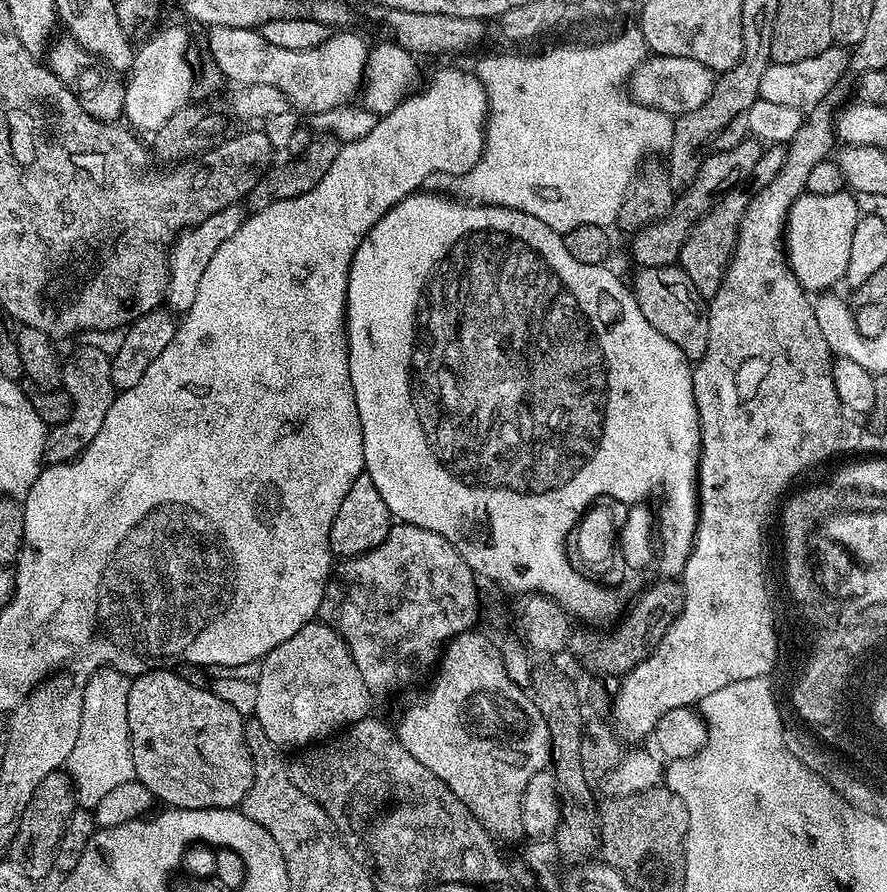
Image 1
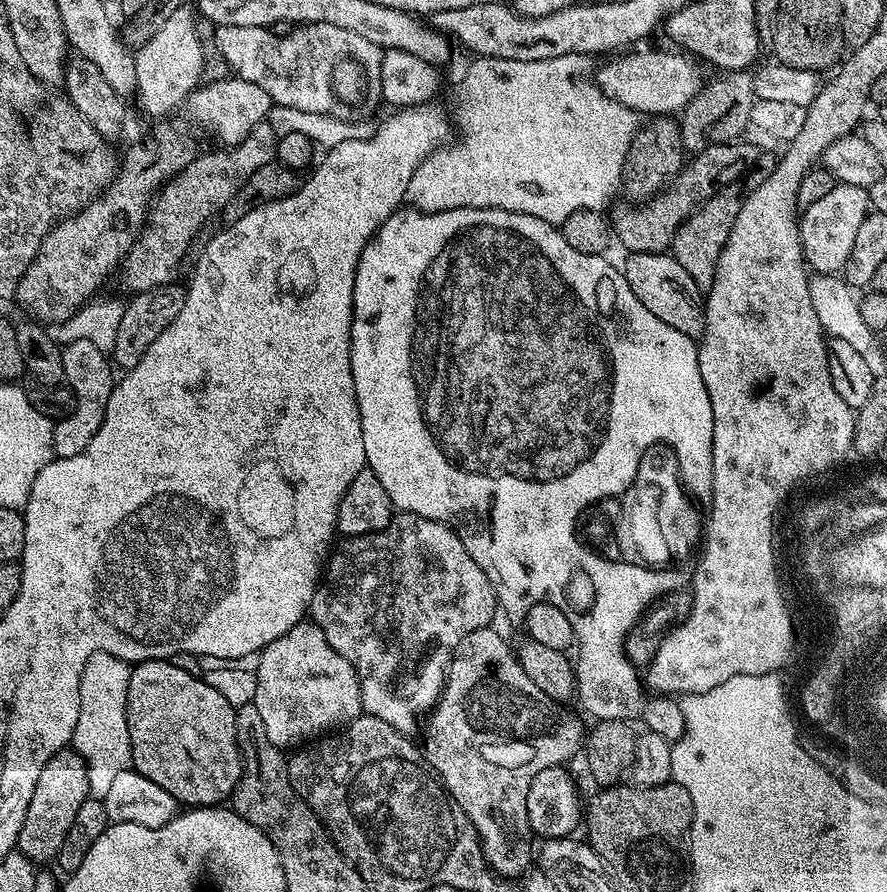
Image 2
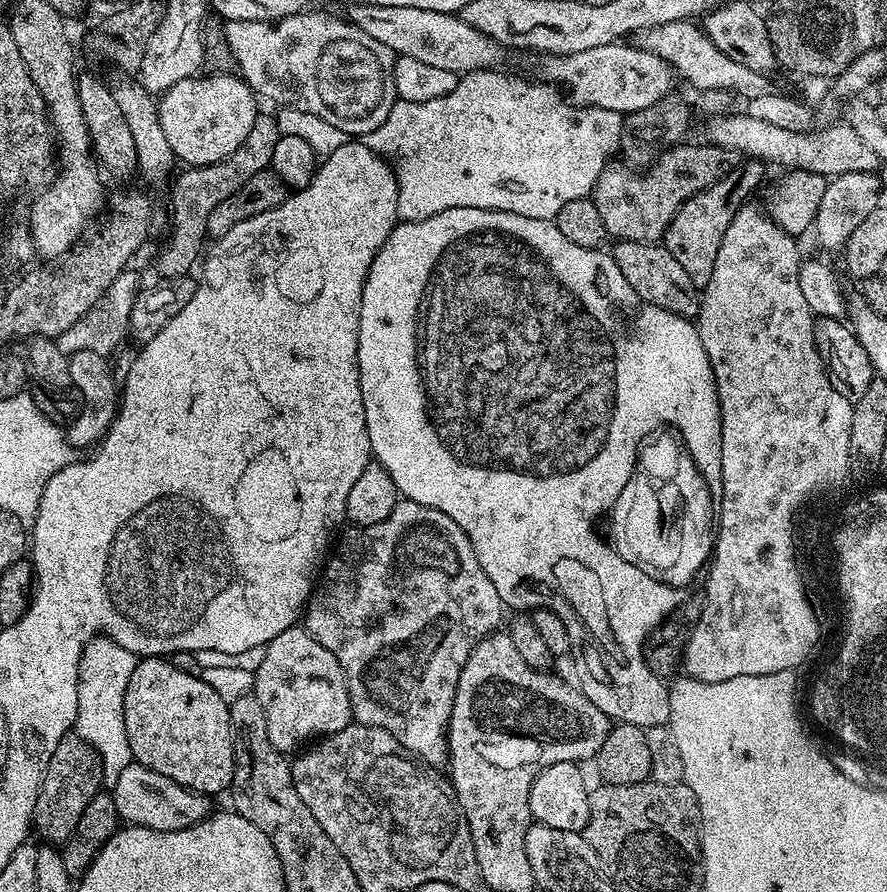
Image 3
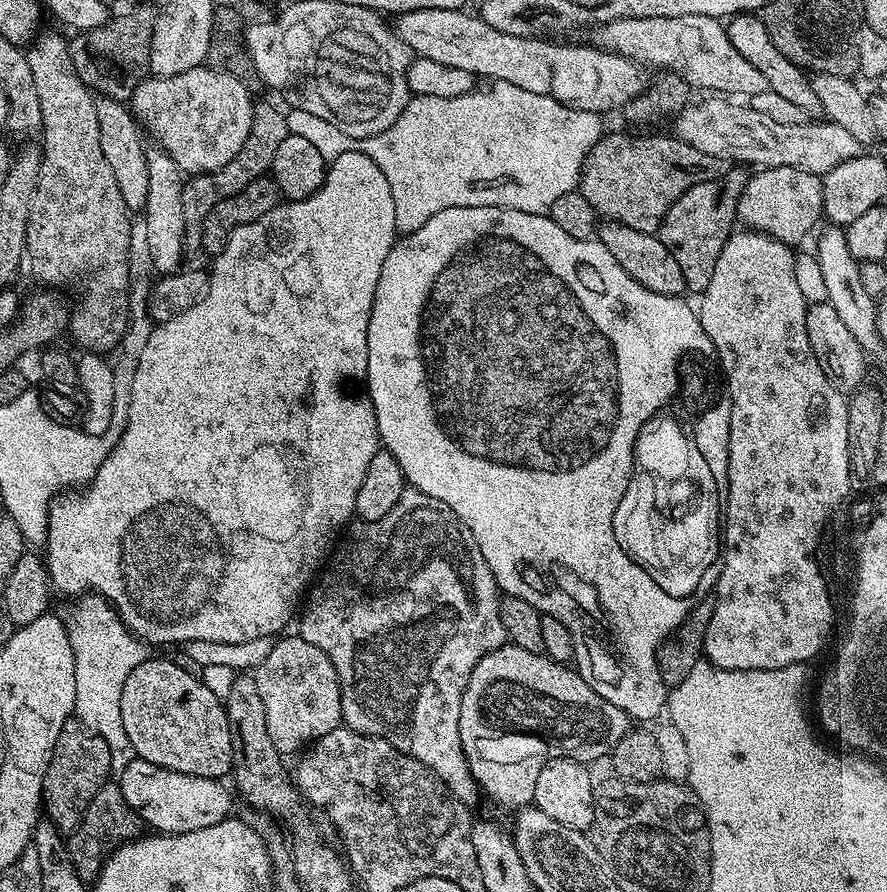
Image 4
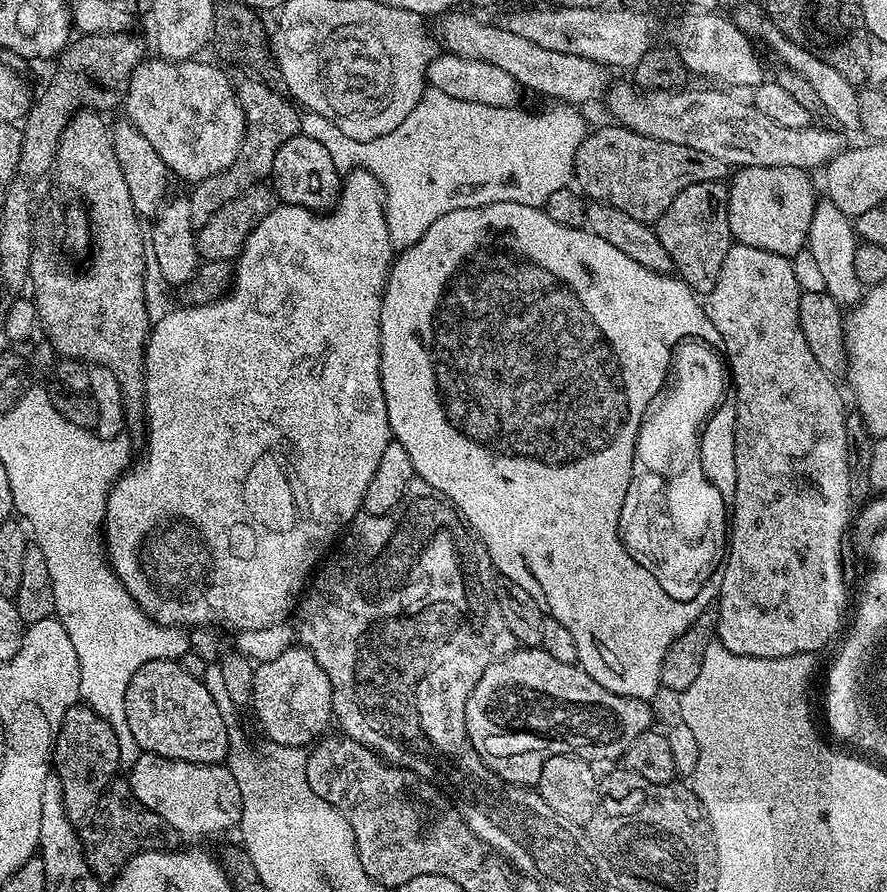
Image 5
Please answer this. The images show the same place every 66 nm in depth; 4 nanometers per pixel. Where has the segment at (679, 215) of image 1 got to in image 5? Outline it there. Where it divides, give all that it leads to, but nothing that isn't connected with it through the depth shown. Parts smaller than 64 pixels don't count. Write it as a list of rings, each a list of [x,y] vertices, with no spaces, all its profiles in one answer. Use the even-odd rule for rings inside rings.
[[[611,127],[600,128],[597,132],[589,131],[585,135],[574,158],[572,171],[574,184],[589,201],[614,206],[622,210],[622,214],[630,214],[630,218],[638,218],[638,222],[655,225],[670,206],[670,202],[674,202],[674,198],[678,198],[678,194],[682,194],[686,186],[694,186],[698,182],[723,181],[729,175],[729,165],[723,164],[718,158],[702,150],[690,150],[690,146],[678,146],[674,142],[646,138],[642,134],[631,132],[629,128]]]

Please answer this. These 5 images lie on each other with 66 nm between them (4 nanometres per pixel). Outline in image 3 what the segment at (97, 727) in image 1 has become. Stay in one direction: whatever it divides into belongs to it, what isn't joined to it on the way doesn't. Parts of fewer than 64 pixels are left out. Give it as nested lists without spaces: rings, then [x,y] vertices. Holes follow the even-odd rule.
[[[94,636],[80,651],[78,662],[78,714],[75,735],[81,736],[100,755],[104,766],[104,784],[112,786],[122,770],[133,763],[130,742],[126,738],[124,699],[130,674],[136,669],[136,655],[111,636]]]

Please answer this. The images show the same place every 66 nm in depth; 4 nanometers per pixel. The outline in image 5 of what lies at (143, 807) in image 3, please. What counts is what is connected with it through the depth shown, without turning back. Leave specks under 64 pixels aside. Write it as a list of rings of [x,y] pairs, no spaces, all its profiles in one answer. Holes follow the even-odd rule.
[[[143,752],[129,769],[128,781],[135,799],[144,808],[158,814],[179,835],[218,834],[239,825],[241,791],[227,765],[174,761],[153,752]]]

